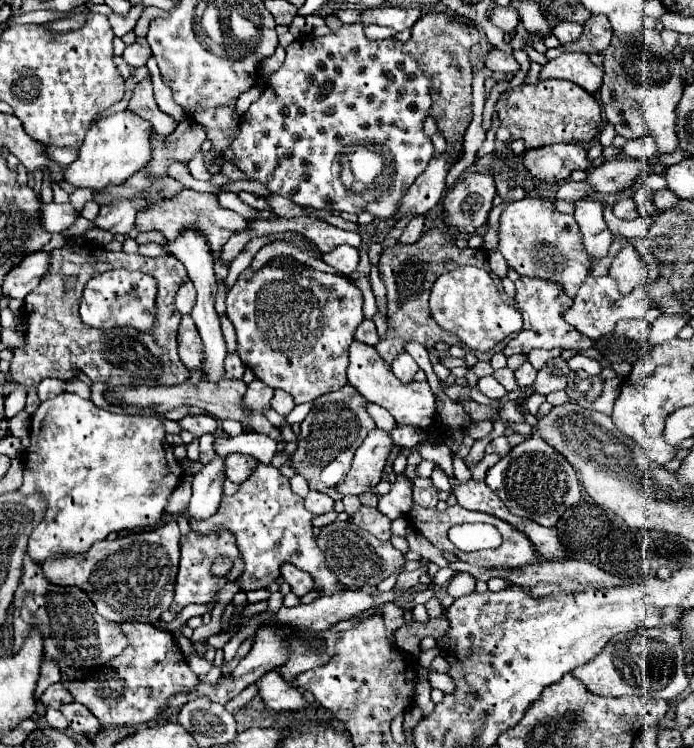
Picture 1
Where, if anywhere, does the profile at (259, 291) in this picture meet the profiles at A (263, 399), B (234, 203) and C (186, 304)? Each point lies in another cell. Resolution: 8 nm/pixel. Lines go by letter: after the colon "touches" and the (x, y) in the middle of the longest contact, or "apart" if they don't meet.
A: touches (265, 383)
B: apart
C: apart

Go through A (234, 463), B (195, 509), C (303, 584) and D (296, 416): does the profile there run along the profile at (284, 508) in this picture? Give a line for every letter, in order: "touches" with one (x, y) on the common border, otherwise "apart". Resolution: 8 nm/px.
A: touches (250, 475)
B: touches (210, 515)
C: touches (299, 569)
D: apart

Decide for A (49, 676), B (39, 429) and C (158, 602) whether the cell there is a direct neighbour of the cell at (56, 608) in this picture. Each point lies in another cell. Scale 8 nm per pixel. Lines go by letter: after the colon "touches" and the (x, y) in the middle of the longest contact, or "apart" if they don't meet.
A: touches (57, 666)
B: touches (32, 559)
C: touches (83, 591)

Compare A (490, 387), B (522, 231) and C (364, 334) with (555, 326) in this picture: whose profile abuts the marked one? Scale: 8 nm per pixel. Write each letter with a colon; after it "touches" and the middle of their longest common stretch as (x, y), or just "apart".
A: apart
B: touches (549, 281)
C: apart

